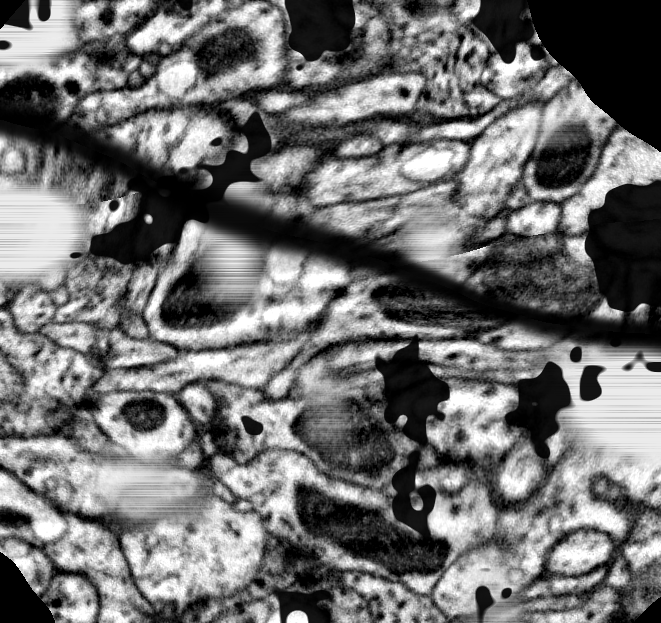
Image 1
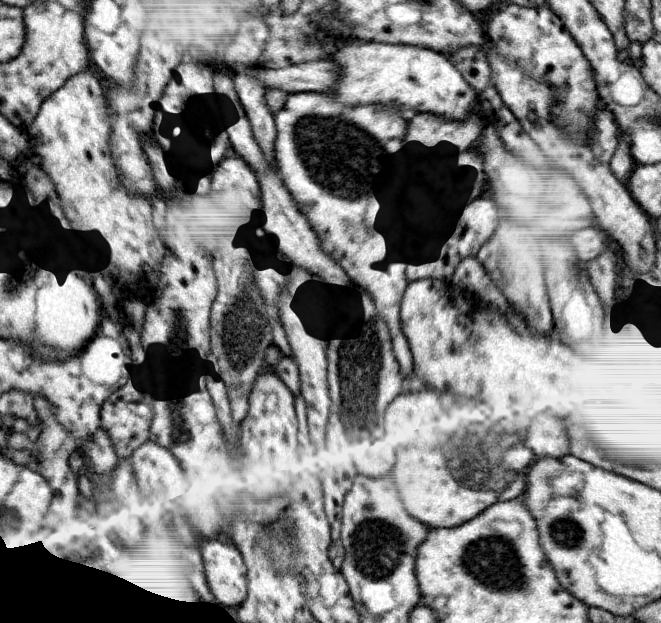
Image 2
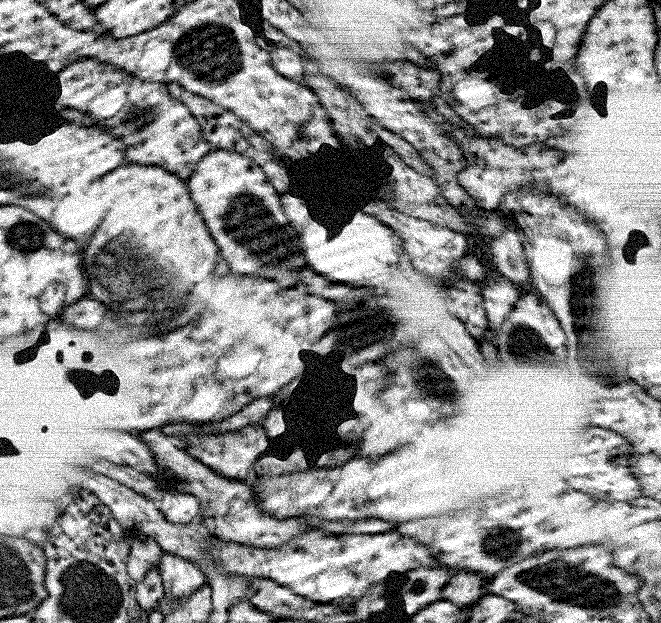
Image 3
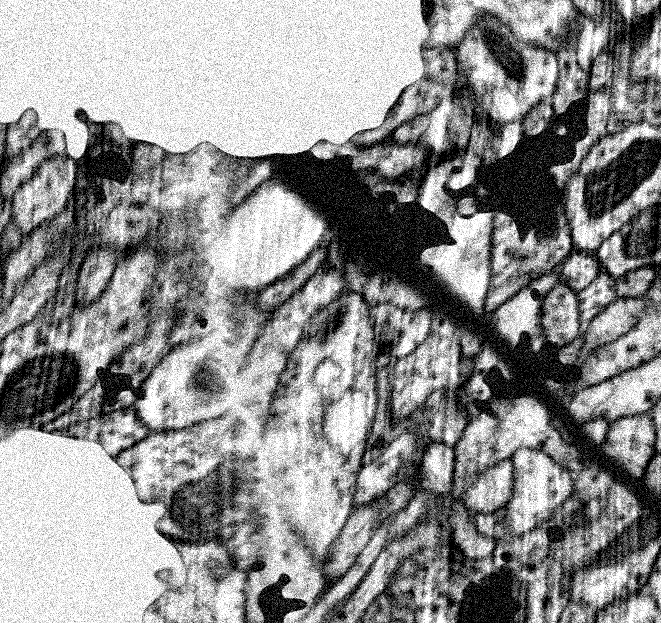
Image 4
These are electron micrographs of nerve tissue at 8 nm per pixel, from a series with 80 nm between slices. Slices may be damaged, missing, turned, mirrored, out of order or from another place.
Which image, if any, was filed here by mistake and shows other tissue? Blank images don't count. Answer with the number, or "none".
none

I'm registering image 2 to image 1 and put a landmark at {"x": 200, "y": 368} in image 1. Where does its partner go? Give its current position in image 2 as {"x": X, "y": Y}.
{"x": 265, "y": 171}

